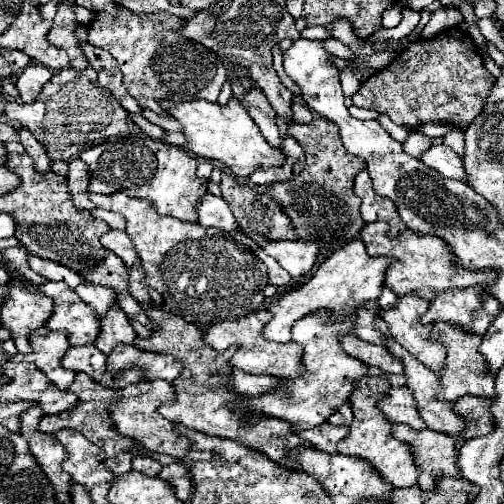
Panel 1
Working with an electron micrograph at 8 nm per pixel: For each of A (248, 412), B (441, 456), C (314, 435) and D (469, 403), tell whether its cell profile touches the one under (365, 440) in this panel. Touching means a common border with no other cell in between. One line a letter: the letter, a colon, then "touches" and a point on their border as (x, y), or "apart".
A: touches (353, 385)
B: touches (411, 449)
C: touches (342, 439)
D: apart

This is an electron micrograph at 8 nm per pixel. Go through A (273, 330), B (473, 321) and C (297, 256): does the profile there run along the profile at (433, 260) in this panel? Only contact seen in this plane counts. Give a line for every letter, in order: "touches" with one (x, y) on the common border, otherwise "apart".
A: touches (377, 256)
B: touches (453, 288)
C: apart

